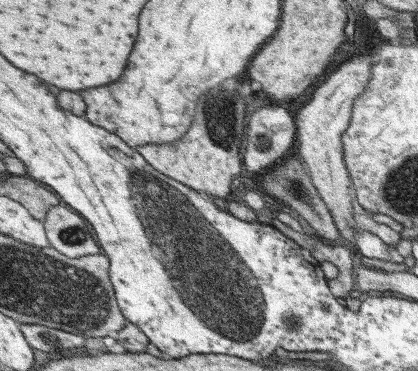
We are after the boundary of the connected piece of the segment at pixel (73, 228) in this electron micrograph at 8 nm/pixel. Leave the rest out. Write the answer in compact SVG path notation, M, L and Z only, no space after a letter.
M65 203L52 207L43 219L51 247L70 258L103 253L95 227Z

